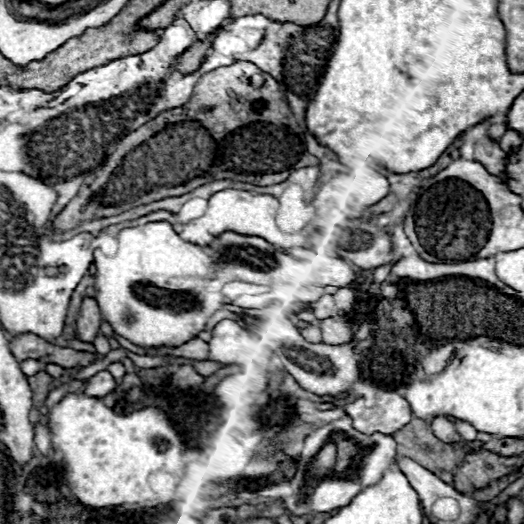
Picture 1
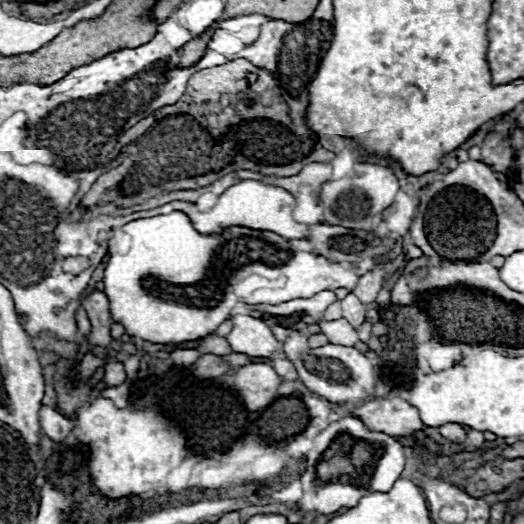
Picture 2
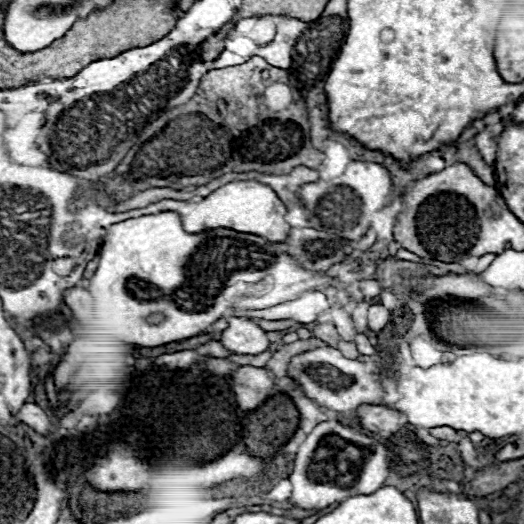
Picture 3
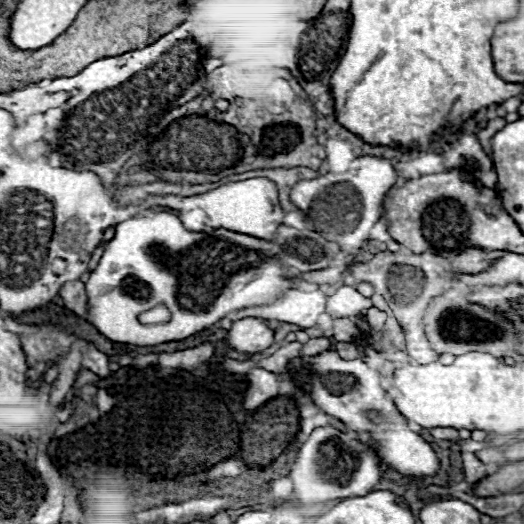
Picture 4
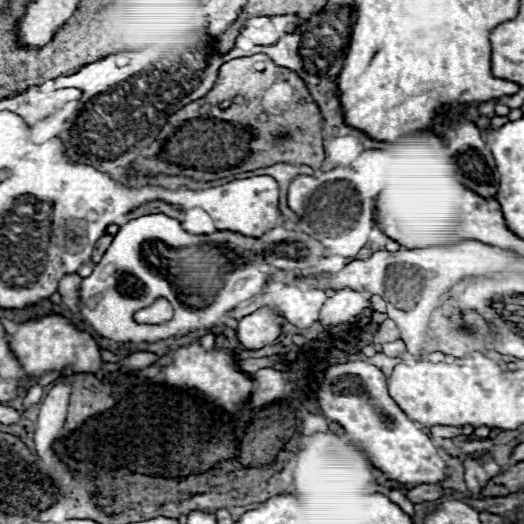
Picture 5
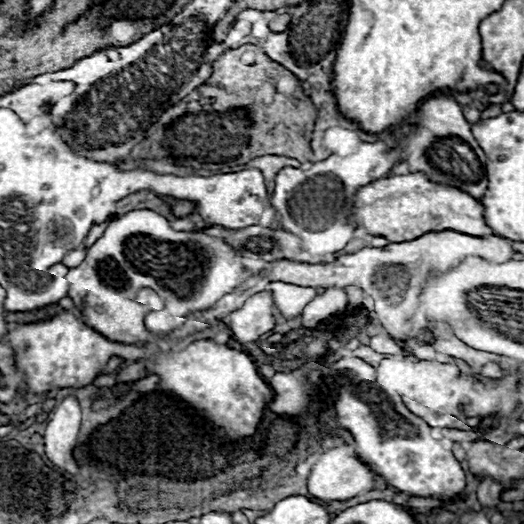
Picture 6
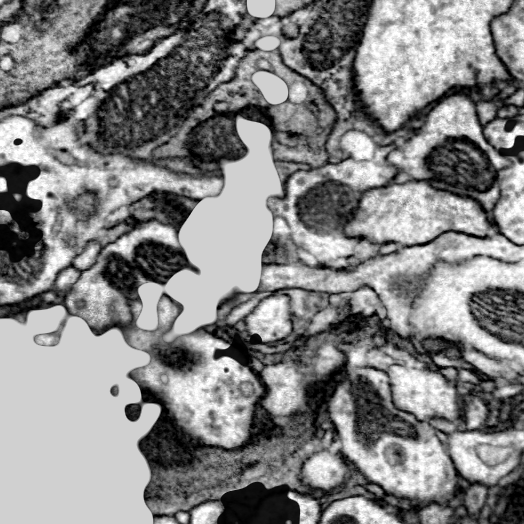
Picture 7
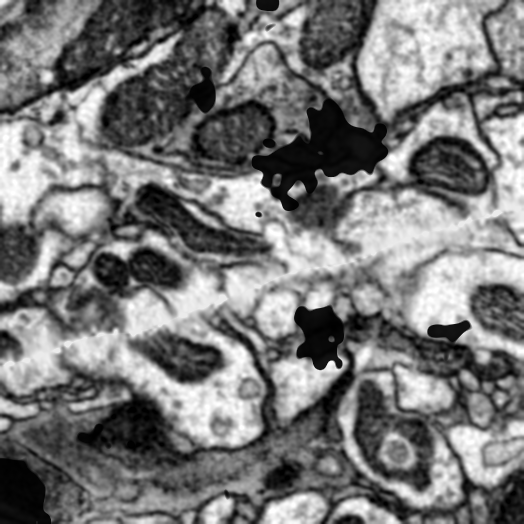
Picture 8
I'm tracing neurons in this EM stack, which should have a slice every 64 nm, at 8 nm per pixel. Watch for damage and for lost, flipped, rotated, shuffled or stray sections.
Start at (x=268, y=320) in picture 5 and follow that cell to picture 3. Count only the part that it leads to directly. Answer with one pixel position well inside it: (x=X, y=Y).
(x=244, y=337)

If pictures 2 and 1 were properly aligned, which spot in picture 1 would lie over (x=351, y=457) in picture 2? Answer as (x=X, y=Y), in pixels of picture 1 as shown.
(x=342, y=453)

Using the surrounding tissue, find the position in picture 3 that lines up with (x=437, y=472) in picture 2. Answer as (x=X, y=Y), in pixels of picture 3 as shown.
(x=426, y=473)

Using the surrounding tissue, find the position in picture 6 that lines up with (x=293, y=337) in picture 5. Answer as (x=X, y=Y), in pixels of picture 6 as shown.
(x=281, y=332)

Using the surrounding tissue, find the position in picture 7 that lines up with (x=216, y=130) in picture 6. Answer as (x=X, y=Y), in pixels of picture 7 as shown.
(x=228, y=135)

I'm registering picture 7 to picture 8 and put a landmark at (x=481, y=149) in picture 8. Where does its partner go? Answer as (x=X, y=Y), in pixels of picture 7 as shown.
(x=486, y=148)

